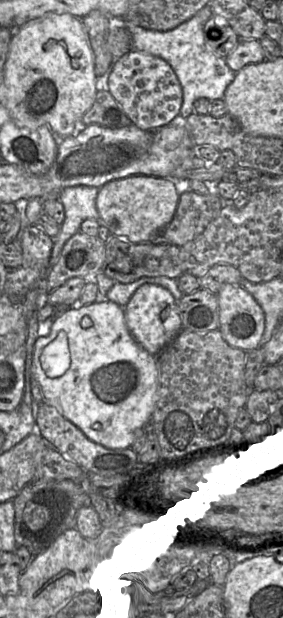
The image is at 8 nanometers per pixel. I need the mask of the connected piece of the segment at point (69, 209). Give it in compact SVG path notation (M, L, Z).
M82 185L66 187L59 193L59 199L64 205L65 219L59 234L54 238L48 272L58 262L67 240L80 230L83 221L98 220L99 225L105 225L96 207L98 192L97 187Z

